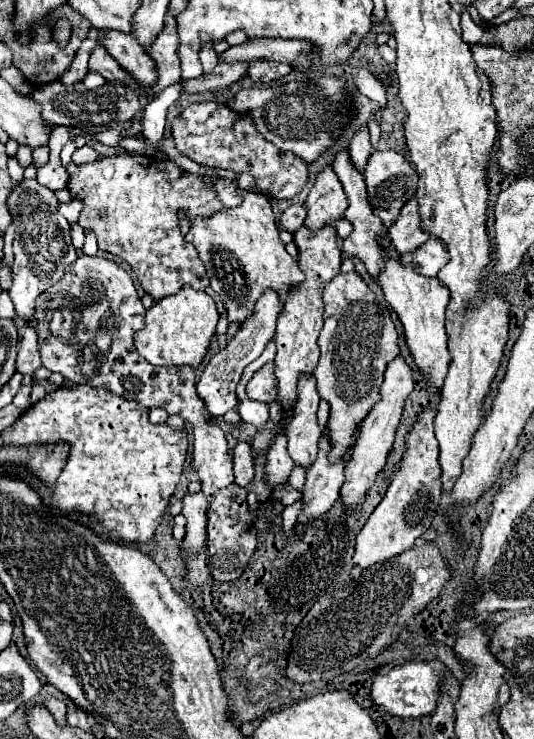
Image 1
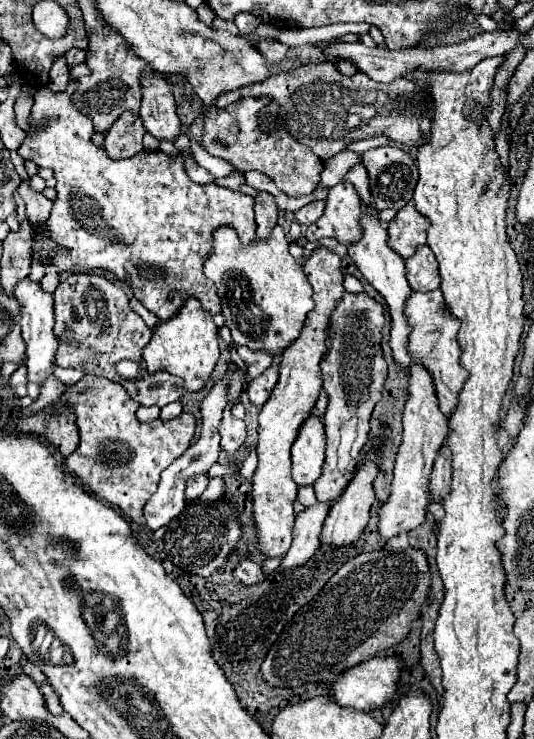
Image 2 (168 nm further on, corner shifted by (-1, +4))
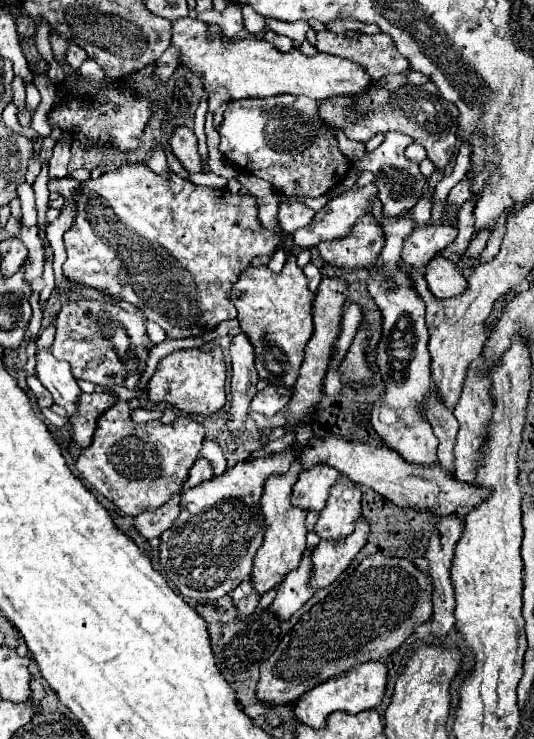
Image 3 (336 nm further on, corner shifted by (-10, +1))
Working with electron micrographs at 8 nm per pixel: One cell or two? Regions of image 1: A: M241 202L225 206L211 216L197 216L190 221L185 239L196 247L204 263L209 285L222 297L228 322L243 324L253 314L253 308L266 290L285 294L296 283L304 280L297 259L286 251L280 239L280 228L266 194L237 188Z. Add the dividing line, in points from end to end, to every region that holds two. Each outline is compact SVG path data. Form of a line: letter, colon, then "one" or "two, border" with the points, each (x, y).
A: one

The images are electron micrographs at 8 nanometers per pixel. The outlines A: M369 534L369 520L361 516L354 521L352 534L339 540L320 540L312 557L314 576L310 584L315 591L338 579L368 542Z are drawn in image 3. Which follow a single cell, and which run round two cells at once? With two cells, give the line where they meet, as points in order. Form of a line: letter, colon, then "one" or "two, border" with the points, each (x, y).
A: one

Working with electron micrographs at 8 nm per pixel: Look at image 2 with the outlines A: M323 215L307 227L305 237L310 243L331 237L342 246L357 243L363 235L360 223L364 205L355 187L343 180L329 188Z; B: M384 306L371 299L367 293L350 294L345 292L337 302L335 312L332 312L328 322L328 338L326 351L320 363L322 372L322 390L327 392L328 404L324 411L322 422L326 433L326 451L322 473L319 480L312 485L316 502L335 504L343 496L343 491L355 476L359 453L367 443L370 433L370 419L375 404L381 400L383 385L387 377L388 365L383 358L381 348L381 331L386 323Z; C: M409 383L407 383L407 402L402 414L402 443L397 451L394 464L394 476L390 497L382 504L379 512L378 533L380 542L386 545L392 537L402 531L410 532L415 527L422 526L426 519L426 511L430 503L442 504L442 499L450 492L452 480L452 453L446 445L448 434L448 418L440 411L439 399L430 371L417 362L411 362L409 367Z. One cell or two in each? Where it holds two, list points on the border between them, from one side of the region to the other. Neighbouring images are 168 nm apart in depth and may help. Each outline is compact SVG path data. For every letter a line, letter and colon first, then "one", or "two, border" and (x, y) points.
A: one
B: one
C: two, border (445, 444), (438, 450), (432, 462), (427, 482), (431, 502)

